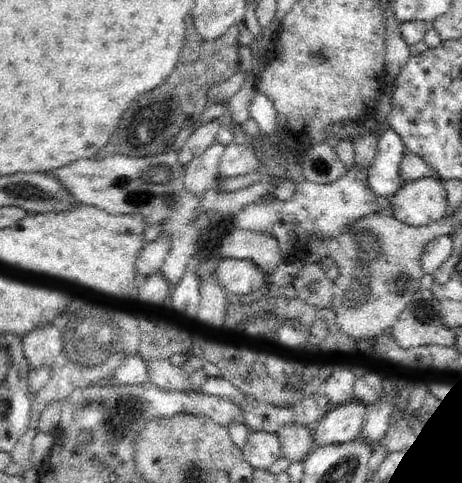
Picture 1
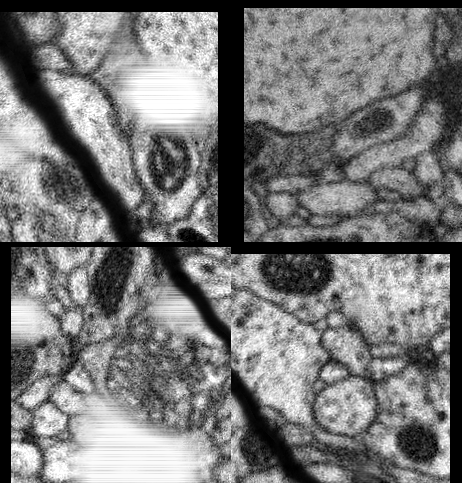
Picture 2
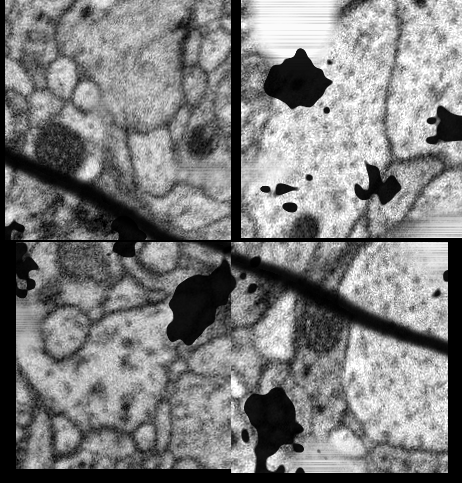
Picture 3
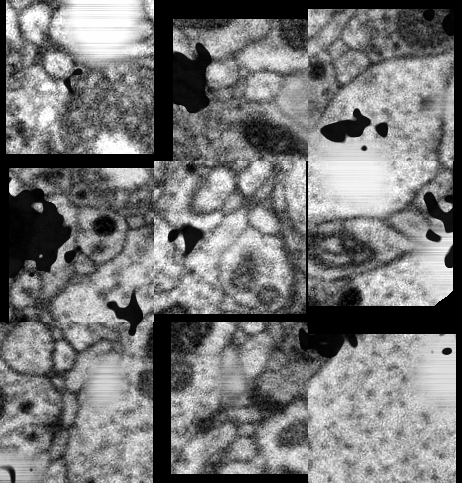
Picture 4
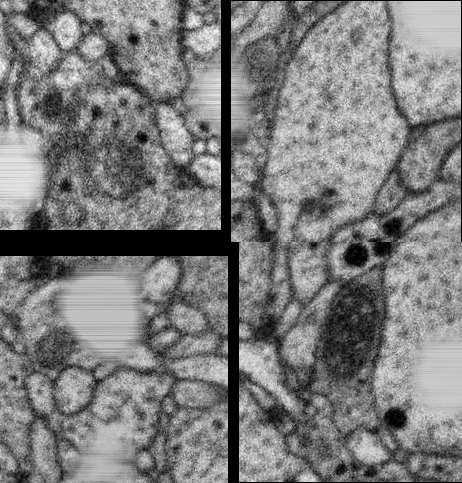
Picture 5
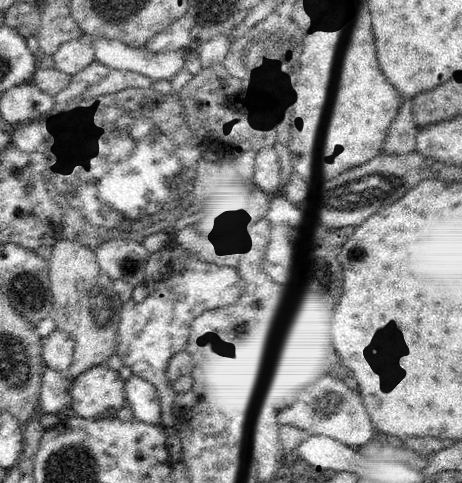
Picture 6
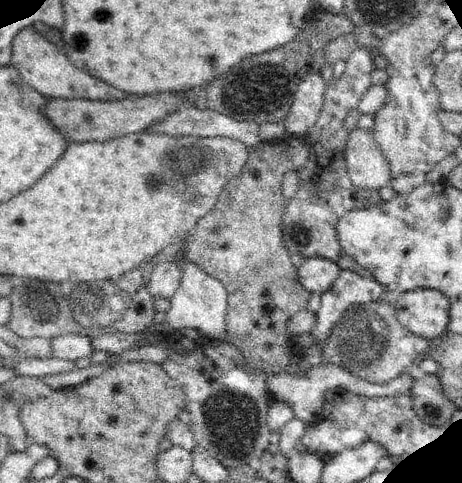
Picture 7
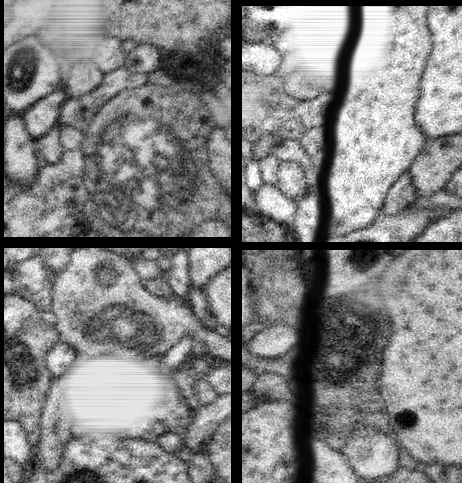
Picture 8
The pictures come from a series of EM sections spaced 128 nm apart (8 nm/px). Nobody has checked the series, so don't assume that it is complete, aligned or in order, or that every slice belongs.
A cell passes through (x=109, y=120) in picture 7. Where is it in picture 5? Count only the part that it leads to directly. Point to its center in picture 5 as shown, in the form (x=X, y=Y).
(x=420, y=166)

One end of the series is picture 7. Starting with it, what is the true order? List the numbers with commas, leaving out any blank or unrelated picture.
7, 3, 5, 8, 1, 6, 4, 2

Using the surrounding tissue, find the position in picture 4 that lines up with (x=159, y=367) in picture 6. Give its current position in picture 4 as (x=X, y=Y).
(x=90, y=339)

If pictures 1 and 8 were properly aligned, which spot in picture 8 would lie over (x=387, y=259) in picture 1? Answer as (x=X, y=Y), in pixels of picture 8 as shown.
(x=103, y=324)

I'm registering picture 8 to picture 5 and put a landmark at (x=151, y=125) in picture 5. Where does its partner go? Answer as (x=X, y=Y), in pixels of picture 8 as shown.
(x=193, y=128)

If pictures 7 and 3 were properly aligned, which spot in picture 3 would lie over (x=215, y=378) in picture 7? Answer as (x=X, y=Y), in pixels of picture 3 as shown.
(x=108, y=175)

